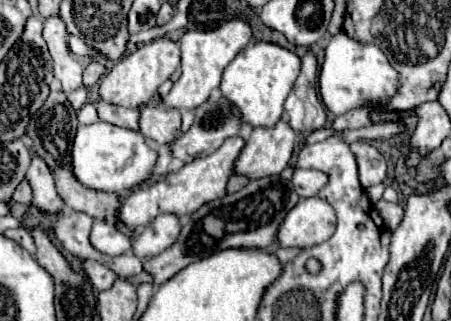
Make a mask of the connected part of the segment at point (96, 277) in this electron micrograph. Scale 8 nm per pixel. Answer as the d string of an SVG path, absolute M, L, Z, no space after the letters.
M86 261L84 263L84 271L86 275L90 277L92 285L98 289L98 291L104 291L104 289L110 289L112 287L112 281L116 281L116 273L104 265L100 265L98 261Z

